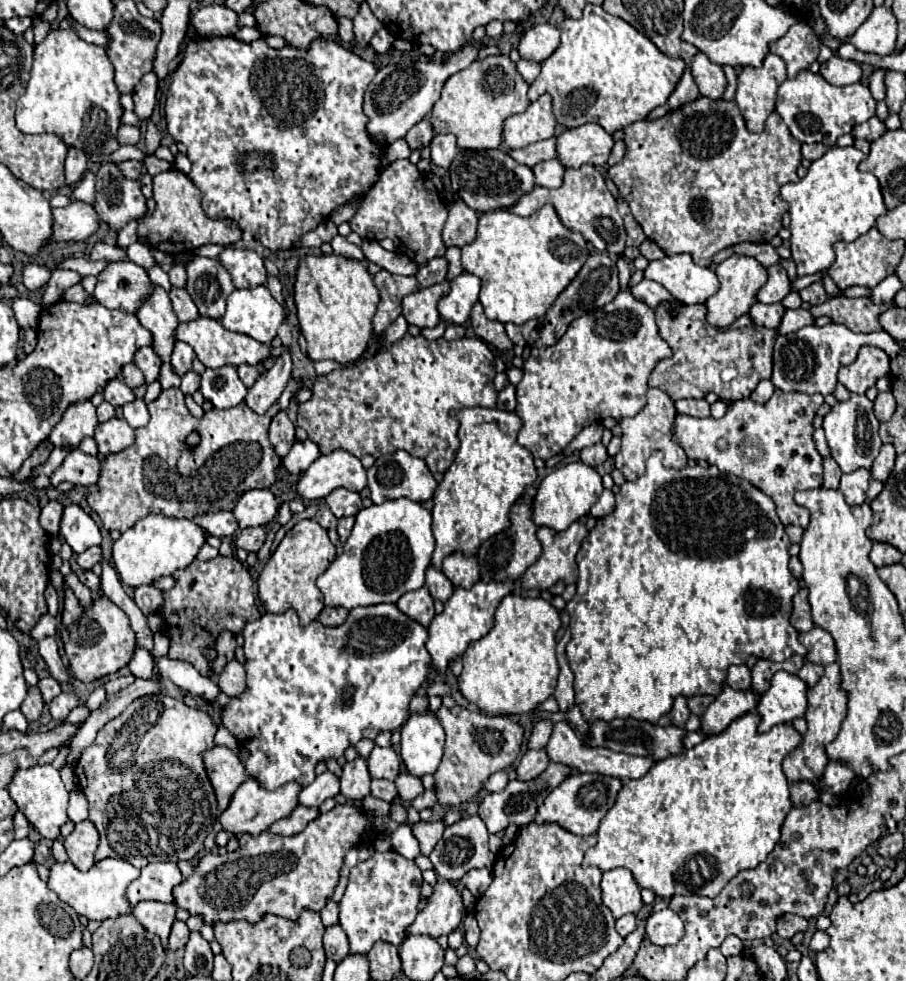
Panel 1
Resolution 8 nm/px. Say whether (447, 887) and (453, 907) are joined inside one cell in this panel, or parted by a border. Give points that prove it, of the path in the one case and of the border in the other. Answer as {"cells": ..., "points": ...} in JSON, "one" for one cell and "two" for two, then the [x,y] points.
{"cells":"one","points":[[455,903]]}

